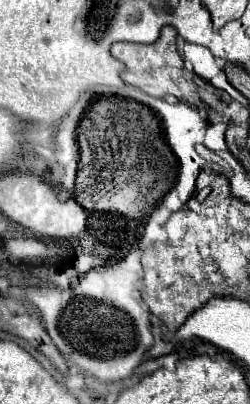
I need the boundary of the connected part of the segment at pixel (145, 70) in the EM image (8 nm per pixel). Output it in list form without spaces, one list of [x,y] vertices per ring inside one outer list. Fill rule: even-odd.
[[[162,27],[160,37],[150,45],[134,45],[134,43],[114,43],[110,49],[112,57],[122,61],[126,65],[126,71],[122,73],[122,79],[126,83],[132,83],[134,87],[142,89],[144,93],[152,97],[176,97],[184,99],[184,95],[200,95],[200,87],[196,85],[194,73],[182,73],[184,71],[184,59],[180,57],[176,49],[176,31],[174,27]],[[186,89],[186,91],[182,91]]]

